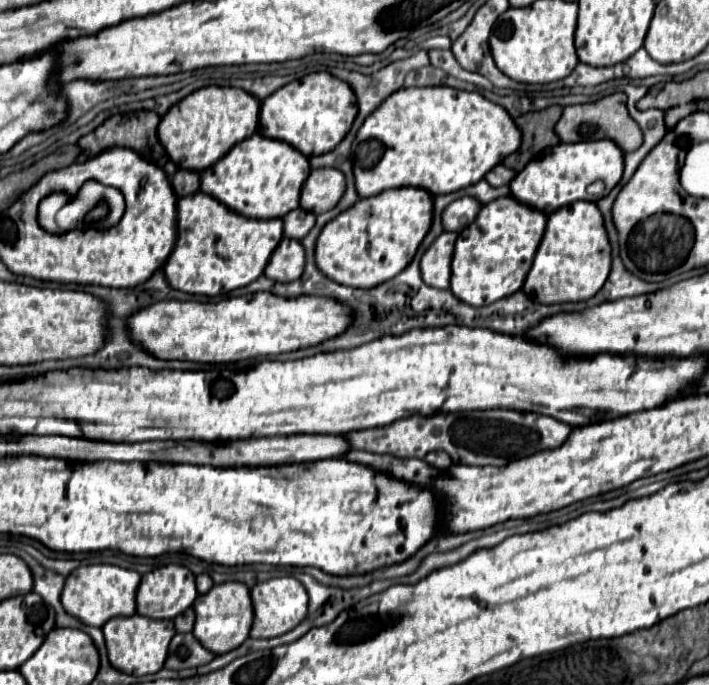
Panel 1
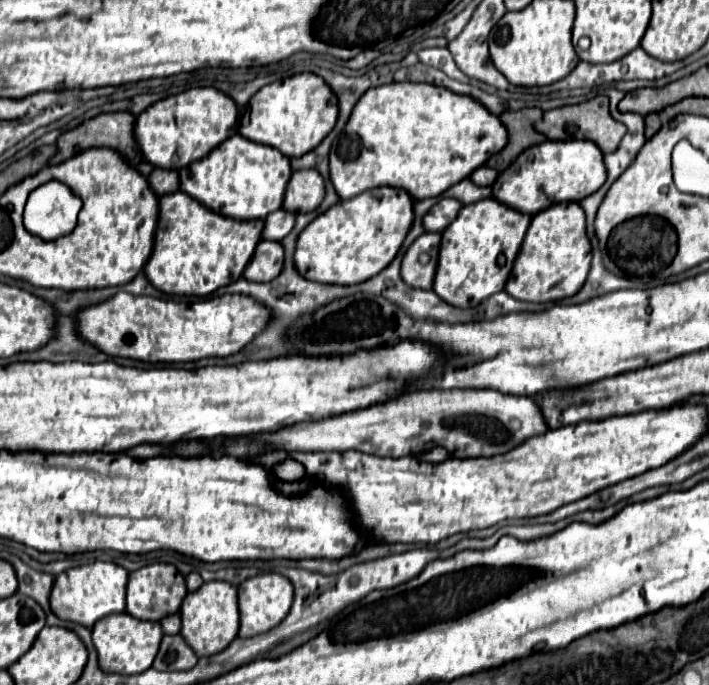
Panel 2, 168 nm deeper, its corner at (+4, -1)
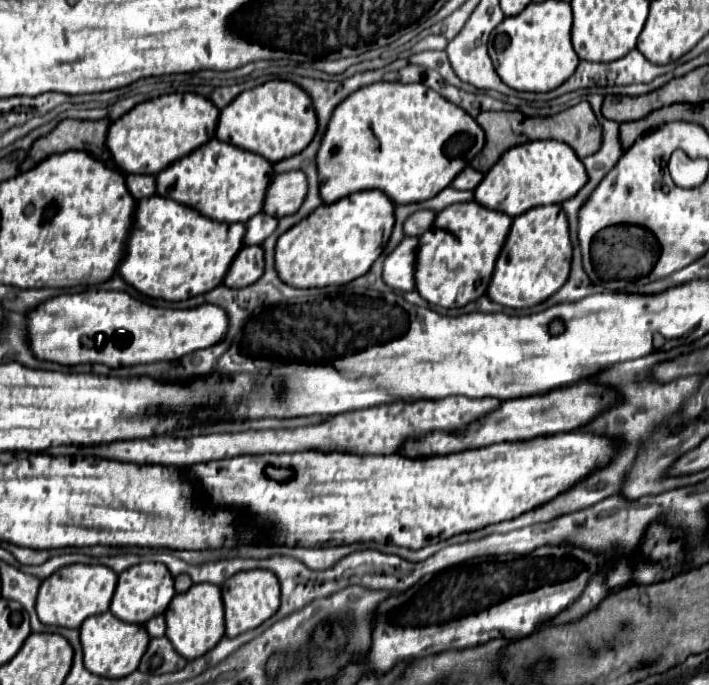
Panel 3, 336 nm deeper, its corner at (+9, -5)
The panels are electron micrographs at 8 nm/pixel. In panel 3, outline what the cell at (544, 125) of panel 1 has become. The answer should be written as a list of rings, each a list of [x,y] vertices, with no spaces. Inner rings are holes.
[[[488,111],[488,113],[480,113],[476,121],[486,133],[486,145],[470,161],[470,165],[480,173],[488,173],[492,163],[498,163],[498,159],[508,149],[528,141],[524,135],[516,133],[516,125],[524,121],[524,115],[520,111],[512,111],[512,113]]]

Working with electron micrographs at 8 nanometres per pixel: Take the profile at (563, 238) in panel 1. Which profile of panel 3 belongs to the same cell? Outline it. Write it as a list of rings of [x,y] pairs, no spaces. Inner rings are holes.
[[[544,205],[530,209],[528,213],[512,221],[508,241],[498,257],[496,271],[492,275],[488,297],[504,307],[524,309],[538,305],[562,289],[570,277],[572,267],[572,241],[568,217],[560,205]]]

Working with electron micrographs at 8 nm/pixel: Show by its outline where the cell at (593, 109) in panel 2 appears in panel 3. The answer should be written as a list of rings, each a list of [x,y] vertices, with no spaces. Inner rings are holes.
[[[580,101],[552,117],[528,117],[522,121],[520,129],[528,139],[556,139],[568,143],[580,159],[594,155],[602,145],[602,125],[588,101]]]

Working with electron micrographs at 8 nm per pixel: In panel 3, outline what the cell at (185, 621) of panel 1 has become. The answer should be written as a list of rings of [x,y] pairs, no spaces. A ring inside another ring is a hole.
[[[152,617],[152,621],[146,623],[146,629],[150,633],[150,637],[164,637],[166,635],[166,619],[160,617]]]

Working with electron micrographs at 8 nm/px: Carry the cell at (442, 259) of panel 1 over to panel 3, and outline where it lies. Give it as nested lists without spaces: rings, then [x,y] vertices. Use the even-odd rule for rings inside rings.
[[[404,237],[402,243],[384,261],[384,283],[396,291],[412,291],[412,257],[416,257],[416,237]]]

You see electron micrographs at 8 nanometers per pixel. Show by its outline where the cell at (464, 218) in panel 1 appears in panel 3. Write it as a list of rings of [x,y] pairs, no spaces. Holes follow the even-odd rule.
[[[424,209],[424,211],[416,211],[414,215],[410,215],[404,223],[404,233],[408,237],[420,237],[420,233],[424,233],[424,229],[432,227],[432,221],[436,219],[436,211]]]

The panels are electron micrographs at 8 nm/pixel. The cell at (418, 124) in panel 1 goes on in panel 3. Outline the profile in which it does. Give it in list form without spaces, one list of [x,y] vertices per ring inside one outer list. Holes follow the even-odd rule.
[[[378,81],[366,85],[346,97],[346,101],[334,109],[332,121],[326,127],[318,151],[320,197],[324,203],[336,203],[356,191],[380,189],[398,205],[432,199],[446,189],[456,175],[482,151],[484,141],[484,131],[474,117],[420,83],[404,85]]]

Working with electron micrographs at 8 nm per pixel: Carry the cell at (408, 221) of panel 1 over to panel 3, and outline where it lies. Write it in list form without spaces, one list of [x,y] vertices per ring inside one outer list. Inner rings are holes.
[[[360,191],[352,197],[336,201],[336,205],[320,205],[306,219],[286,231],[276,243],[276,271],[280,279],[292,287],[326,287],[346,285],[370,271],[374,261],[382,255],[394,229],[394,205],[380,191]]]

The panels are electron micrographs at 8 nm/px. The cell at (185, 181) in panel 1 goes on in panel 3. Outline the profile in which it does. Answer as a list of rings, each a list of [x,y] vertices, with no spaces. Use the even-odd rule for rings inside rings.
[[[126,175],[126,185],[136,201],[140,201],[144,197],[152,197],[156,193],[154,175]]]

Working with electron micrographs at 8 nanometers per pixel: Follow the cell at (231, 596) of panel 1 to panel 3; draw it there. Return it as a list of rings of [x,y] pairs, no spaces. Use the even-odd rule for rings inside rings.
[[[198,583],[192,585],[192,589],[188,589],[186,593],[178,593],[172,599],[170,607],[166,609],[164,617],[166,617],[166,637],[172,641],[174,649],[188,661],[202,657],[204,653],[214,649],[226,631],[222,591],[212,583]]]

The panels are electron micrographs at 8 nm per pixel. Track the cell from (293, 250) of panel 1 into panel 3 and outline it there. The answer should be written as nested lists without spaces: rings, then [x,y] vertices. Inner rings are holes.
[[[246,245],[232,261],[232,269],[228,269],[228,277],[224,277],[224,285],[228,287],[244,287],[252,285],[264,275],[264,249],[258,245]]]

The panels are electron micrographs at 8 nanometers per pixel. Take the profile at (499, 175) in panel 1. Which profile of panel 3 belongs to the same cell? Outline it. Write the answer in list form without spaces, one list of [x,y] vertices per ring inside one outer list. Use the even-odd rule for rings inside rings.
[[[464,167],[462,169],[462,173],[452,181],[452,187],[454,189],[476,189],[480,183],[482,183],[482,179],[484,179],[484,175],[482,173],[478,173],[476,169],[472,169],[472,167]]]

